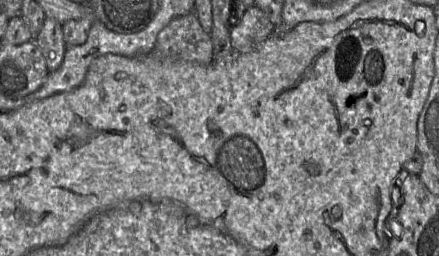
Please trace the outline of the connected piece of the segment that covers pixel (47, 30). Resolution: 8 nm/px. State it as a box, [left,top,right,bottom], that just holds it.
[36,16,66,72]

